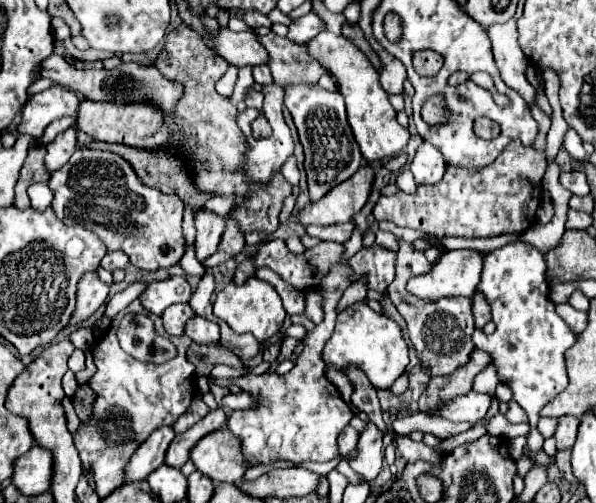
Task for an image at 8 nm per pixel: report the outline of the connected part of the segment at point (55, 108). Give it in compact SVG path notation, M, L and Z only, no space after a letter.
M52 85L46 91L30 97L22 109L22 121L18 125L18 133L26 133L32 139L40 139L44 129L64 115L76 115L76 101L78 97L60 87Z

